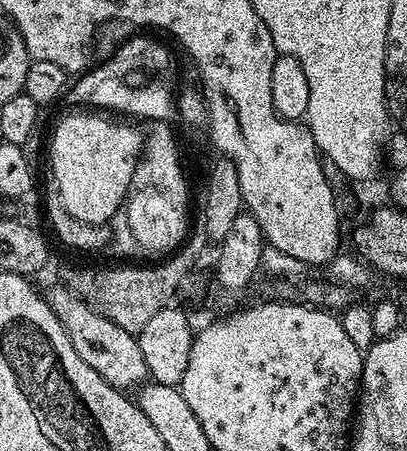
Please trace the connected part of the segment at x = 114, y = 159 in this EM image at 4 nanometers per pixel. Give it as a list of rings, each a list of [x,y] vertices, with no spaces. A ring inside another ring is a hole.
[[[70,112],[58,122],[50,138],[50,170],[58,186],[60,199],[68,212],[86,225],[100,226],[116,216],[132,172],[136,172],[142,154],[144,134],[134,126],[113,122],[113,117],[101,118],[98,112]]]

